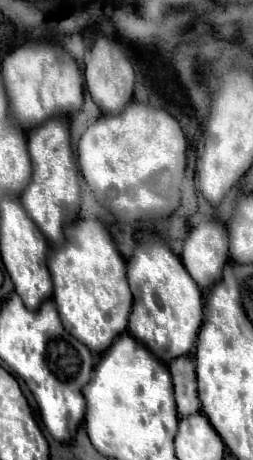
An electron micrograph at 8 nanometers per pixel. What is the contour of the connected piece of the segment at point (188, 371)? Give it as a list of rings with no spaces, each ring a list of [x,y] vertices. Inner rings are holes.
[[[192,356],[174,358],[174,362],[168,364],[172,378],[174,378],[174,392],[176,392],[176,406],[178,414],[190,416],[200,412],[198,402],[198,386],[196,386],[196,374],[194,374],[194,360]]]

